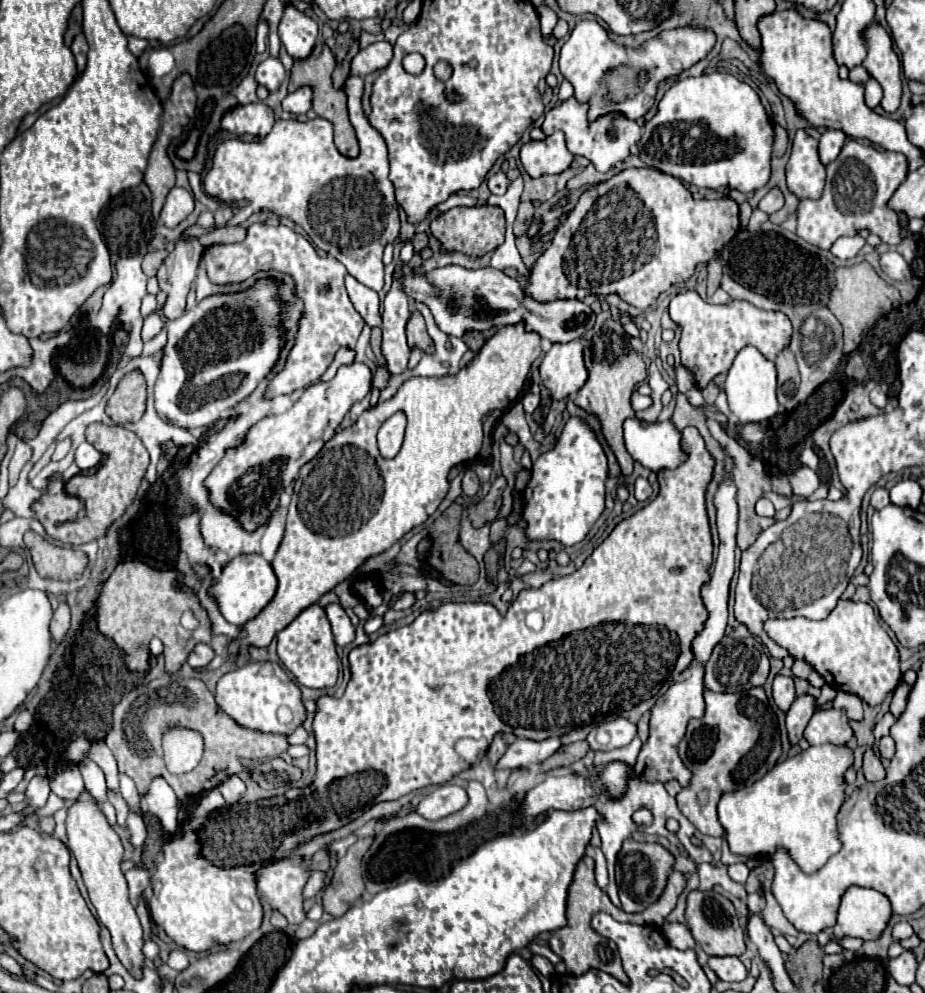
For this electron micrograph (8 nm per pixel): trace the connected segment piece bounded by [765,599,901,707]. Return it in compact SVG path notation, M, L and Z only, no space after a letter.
M839 599L827 619L773 619L765 623L765 631L777 645L787 649L793 659L809 663L833 689L853 693L871 707L881 705L883 699L901 683L897 647L887 631L883 631L875 611L867 603Z

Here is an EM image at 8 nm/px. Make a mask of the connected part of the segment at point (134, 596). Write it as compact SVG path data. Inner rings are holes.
M123 561L115 567L115 571L111 573L111 577L105 581L103 591L101 591L101 609L97 609L97 627L99 631L113 639L125 653L127 653L127 667L131 671L145 671L149 667L149 641L151 637L159 637L165 645L165 659L169 661L169 673L175 673L181 669L181 665L185 663L185 657L189 655L189 649L193 649L193 645L197 643L209 643L211 641L211 623L209 617L205 613L205 609L191 599L191 591L183 589L183 587L175 587L173 581L177 581L179 575L175 571L157 571L151 569L149 565L141 563L141 561ZM187 593L191 599L191 611L199 621L199 627L193 631L187 631L181 627L181 615L183 611L187 611Z

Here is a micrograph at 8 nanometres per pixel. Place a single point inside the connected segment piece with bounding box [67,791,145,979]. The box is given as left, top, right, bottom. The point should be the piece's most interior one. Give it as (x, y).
(98, 850)

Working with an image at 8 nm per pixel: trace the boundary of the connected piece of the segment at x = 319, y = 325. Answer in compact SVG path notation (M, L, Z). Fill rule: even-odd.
M249 225L247 237L241 243L207 247L203 253L203 267L207 269L207 277L215 285L233 285L271 271L285 273L295 281L295 295L303 301L303 315L297 321L295 345L289 351L285 367L269 381L265 389L267 399L289 395L297 389L305 389L311 383L319 381L323 371L335 359L335 353L343 347L353 349L361 329L365 327L363 317L355 311L345 291L345 267L335 257L319 255L317 249L303 235L295 233L285 225Z

